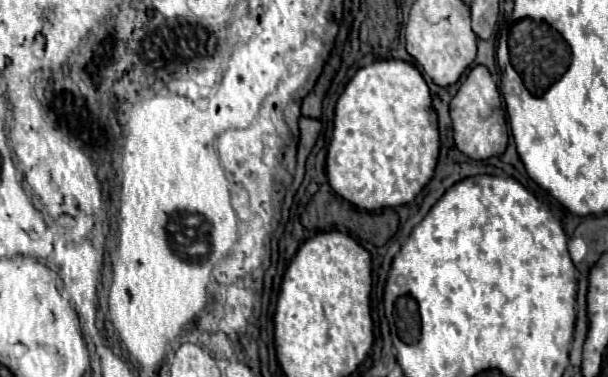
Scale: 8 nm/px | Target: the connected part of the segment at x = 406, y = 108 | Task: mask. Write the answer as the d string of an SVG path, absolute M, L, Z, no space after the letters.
M390 59L390 61L376 61L364 69L360 69L346 85L344 93L338 97L338 103L336 103L336 115L334 115L334 133L332 133L332 141L328 145L328 155L326 155L326 177L328 177L328 183L330 187L346 201L350 201L352 205L360 207L360 209L366 209L366 211L376 211L376 209L382 209L382 207L398 207L398 205L404 205L404 203L410 203L424 187L426 183L432 179L434 175L434 167L436 167L436 161L438 161L438 149L440 149L440 133L438 133L438 125L436 125L436 111L432 109L432 99L430 99L430 91L428 91L428 85L424 81L424 77L420 75L420 71L406 63L406 61L396 61L396 59Z

